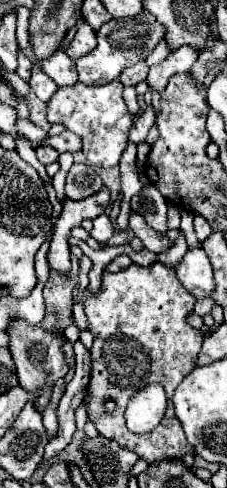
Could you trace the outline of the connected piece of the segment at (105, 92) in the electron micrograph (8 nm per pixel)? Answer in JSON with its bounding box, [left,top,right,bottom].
[46,79,132,167]

